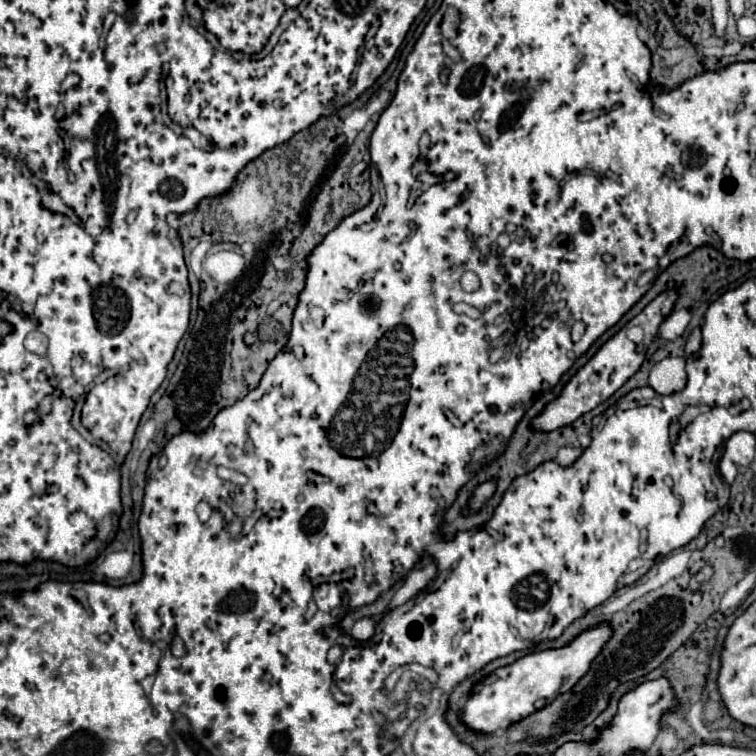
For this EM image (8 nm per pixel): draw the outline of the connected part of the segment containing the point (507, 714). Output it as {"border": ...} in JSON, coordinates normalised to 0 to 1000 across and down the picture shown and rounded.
{"border":[[[792,824],[787,829],[766,837],[755,851],[739,858],[721,858],[700,864],[681,877],[657,885],[652,903],[636,903],[620,919],[610,951],[628,967],[655,970],[657,964],[671,964],[673,959],[689,954],[692,948],[726,933],[737,919],[758,911],[758,906],[779,888],[782,874],[806,851],[811,832],[806,824]]]}

